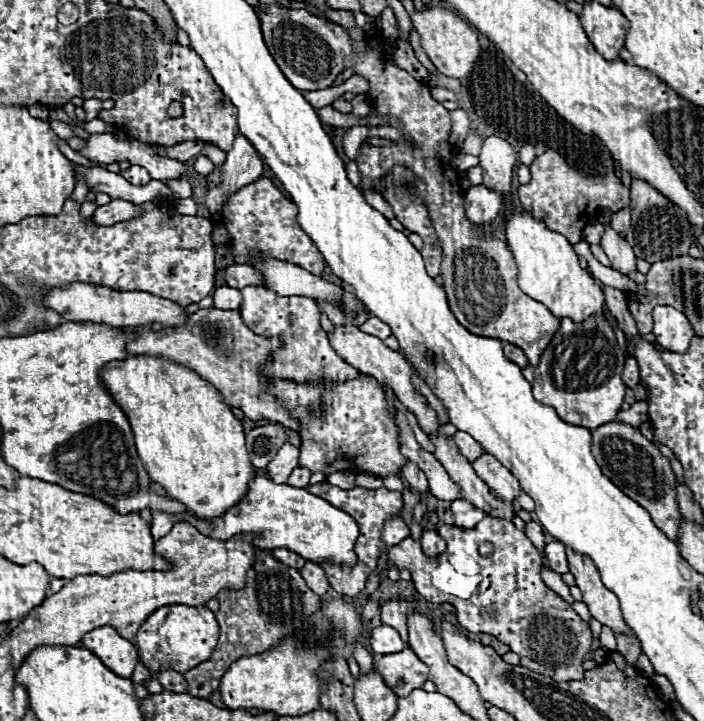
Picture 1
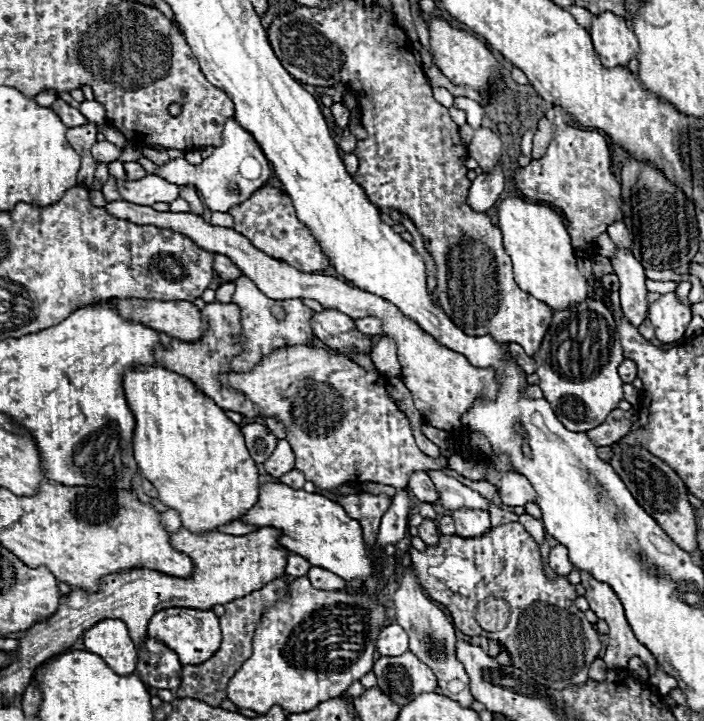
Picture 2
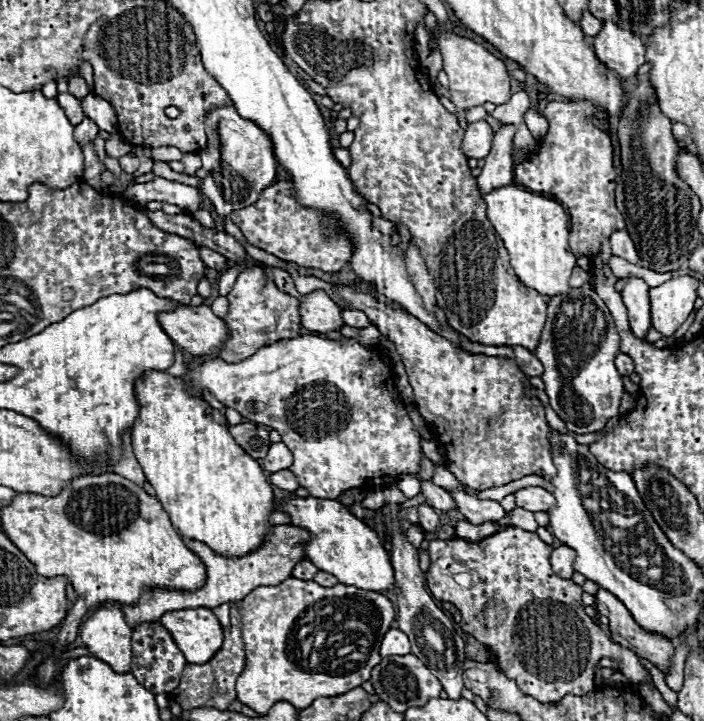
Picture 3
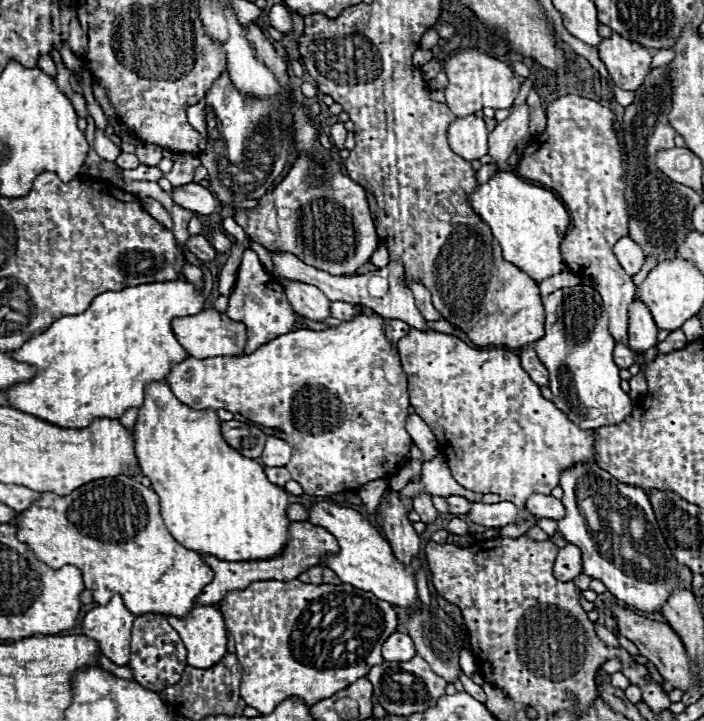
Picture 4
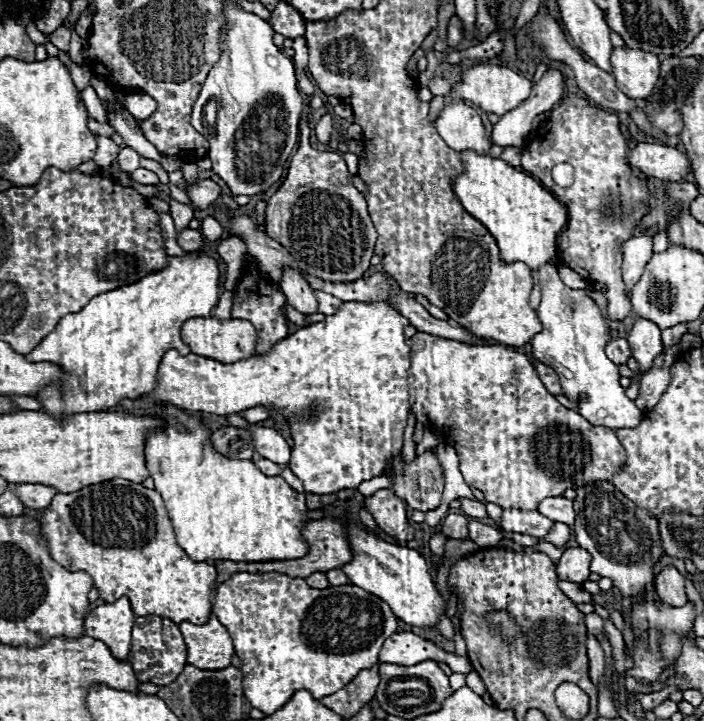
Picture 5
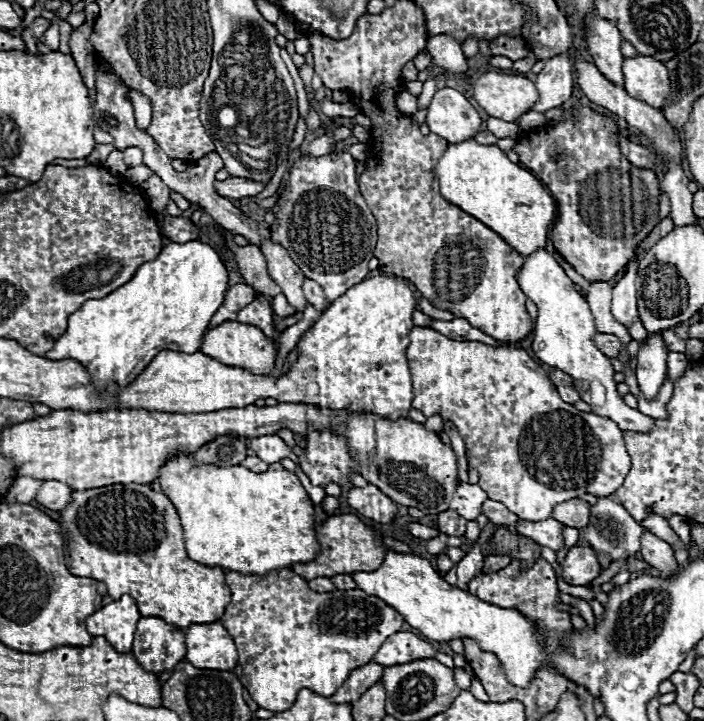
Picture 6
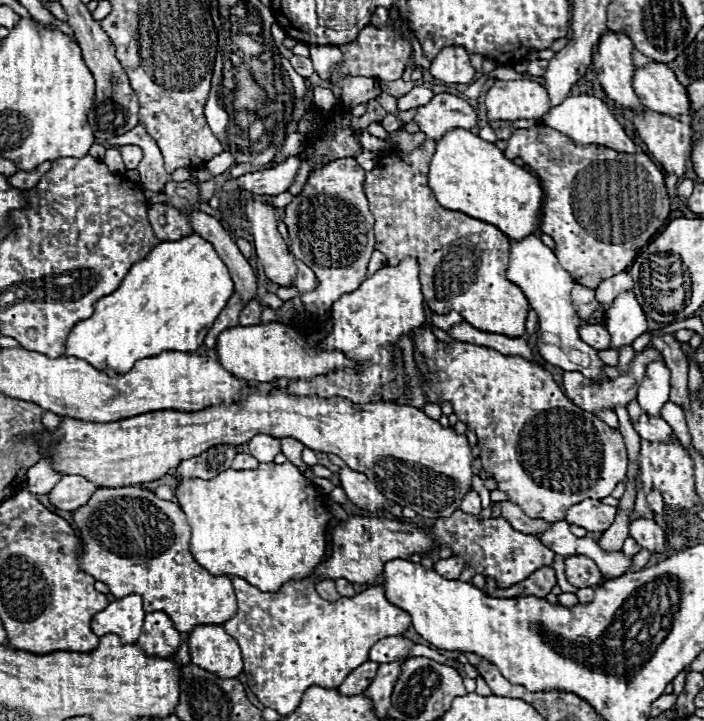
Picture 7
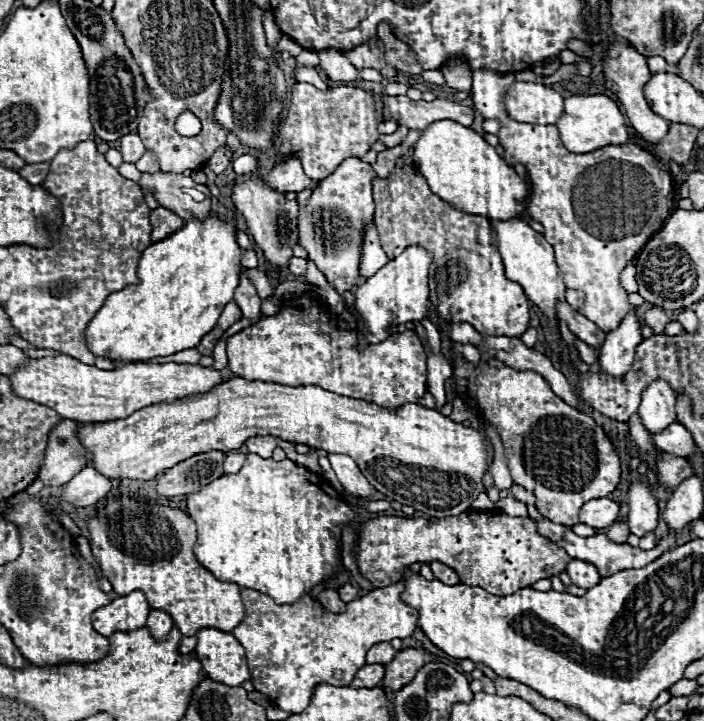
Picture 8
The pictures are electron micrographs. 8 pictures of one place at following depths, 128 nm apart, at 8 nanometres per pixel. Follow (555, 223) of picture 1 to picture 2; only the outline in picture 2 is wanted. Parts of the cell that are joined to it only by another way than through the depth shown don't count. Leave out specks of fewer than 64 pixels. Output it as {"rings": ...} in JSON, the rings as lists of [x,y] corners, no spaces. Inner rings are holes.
{"rings":[[[554,106],[546,118],[552,122],[554,138],[548,152],[540,160],[532,160],[528,166],[516,170],[516,186],[524,198],[548,204],[566,218],[566,228],[572,238],[572,246],[578,250],[592,248],[598,232],[604,232],[608,224],[622,220],[620,210],[620,182],[612,174],[612,158],[608,142],[594,130],[578,130],[566,124],[566,112]]]}

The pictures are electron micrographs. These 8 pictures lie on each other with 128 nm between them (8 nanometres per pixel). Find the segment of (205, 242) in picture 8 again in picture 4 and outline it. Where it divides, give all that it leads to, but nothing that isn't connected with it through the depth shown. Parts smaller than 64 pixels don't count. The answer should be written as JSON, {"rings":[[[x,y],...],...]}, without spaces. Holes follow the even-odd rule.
{"rings":[[[180,278],[174,282],[158,282],[124,288],[120,292],[104,292],[94,298],[92,306],[74,316],[56,320],[48,330],[30,338],[20,350],[10,352],[10,358],[36,366],[36,374],[28,382],[4,388],[8,406],[40,420],[56,424],[60,428],[86,428],[96,418],[118,420],[130,408],[140,408],[144,402],[144,386],[152,380],[162,380],[170,372],[172,364],[184,360],[188,354],[172,334],[172,318],[192,316],[204,310],[206,298],[200,290]]]}

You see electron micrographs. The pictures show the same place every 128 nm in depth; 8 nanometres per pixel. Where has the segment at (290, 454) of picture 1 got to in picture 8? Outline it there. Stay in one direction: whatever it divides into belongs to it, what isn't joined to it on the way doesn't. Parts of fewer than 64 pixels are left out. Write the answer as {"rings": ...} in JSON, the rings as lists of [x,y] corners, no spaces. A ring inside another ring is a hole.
{"rings":[[[252,436],[246,440],[246,446],[252,454],[258,454],[260,458],[272,458],[274,448],[278,448],[274,436]]]}

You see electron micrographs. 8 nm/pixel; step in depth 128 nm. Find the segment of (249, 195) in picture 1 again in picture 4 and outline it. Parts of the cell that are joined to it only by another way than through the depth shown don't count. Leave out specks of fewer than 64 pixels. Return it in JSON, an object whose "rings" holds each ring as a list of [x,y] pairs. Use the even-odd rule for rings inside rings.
{"rings":[[[298,158],[286,178],[272,192],[262,196],[256,208],[238,210],[232,218],[244,228],[250,240],[262,244],[270,252],[290,252],[304,264],[334,276],[352,274],[364,266],[378,248],[366,192],[360,184],[344,176],[334,160],[324,160],[322,166],[326,170],[326,184],[318,186],[308,176],[310,160]]]}

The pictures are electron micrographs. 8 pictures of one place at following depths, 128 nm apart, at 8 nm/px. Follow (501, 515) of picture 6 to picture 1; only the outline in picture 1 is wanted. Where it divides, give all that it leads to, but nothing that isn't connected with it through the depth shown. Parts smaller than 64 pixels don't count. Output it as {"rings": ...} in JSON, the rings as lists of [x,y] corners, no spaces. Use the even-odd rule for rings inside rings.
{"rings":[[[408,460],[404,466],[402,466],[402,476],[406,478],[408,486],[416,492],[424,492],[428,490],[428,482],[426,482],[426,476],[422,476],[422,470],[412,462]]]}

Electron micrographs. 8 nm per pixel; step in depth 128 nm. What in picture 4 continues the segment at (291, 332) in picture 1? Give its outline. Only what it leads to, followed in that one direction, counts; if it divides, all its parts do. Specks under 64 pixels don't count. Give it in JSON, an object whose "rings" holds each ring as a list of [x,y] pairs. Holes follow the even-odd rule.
{"rings":[[[246,250],[242,256],[238,280],[236,280],[236,286],[230,294],[226,314],[230,320],[242,322],[246,326],[246,346],[244,346],[242,354],[250,354],[258,346],[262,346],[282,334],[292,332],[294,324],[296,324],[296,312],[292,310],[292,306],[286,298],[286,290],[276,282],[276,278],[272,274],[268,274],[264,270],[256,252],[252,252],[252,250]]]}

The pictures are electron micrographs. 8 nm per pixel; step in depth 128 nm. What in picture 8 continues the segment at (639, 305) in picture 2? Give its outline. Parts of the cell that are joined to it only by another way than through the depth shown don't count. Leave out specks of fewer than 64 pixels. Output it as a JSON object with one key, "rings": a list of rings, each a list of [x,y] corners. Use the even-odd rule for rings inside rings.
{"rings":[[[656,378],[654,382],[650,382],[642,392],[642,402],[638,408],[638,414],[646,430],[660,432],[668,424],[672,424],[676,416],[674,404],[676,404],[676,394],[666,380]]]}

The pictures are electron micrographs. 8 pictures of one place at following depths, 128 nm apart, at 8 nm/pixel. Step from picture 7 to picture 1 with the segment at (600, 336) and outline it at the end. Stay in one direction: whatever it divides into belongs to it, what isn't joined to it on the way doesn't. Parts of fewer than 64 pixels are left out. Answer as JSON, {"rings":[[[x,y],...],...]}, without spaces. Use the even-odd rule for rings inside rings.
{"rings":[[[628,356],[626,360],[626,366],[624,366],[624,372],[622,372],[622,380],[628,388],[634,388],[636,384],[640,384],[640,374],[638,374],[638,364],[636,364],[636,358]]]}

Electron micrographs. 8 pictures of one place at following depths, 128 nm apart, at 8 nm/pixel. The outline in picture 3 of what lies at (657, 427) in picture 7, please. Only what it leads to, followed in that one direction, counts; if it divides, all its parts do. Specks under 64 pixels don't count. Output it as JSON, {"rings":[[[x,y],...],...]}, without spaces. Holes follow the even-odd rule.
{"rings":[[[572,288],[570,296],[554,296],[548,302],[548,320],[536,356],[544,364],[542,380],[550,406],[566,422],[570,432],[588,434],[602,430],[612,416],[618,416],[624,394],[622,376],[614,368],[618,352],[620,336],[614,328],[614,320],[592,288]]]}

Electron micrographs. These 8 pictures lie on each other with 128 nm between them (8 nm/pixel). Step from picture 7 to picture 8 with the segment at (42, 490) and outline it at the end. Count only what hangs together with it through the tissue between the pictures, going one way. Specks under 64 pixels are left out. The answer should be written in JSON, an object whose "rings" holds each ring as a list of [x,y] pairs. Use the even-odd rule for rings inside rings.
{"rings":[[[60,420],[60,422],[50,430],[44,464],[42,464],[40,472],[38,472],[38,480],[42,480],[44,486],[62,486],[62,484],[66,484],[66,480],[70,480],[70,476],[74,476],[74,472],[80,472],[82,466],[86,464],[86,460],[80,458],[80,454],[82,454],[82,444],[80,444],[78,438],[76,438],[76,428],[78,428],[78,426],[80,426],[80,422]]]}

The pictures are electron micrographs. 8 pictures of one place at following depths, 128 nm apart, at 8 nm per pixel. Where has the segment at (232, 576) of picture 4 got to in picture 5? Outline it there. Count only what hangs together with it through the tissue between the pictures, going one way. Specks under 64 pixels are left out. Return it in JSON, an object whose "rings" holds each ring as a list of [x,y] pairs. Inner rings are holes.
{"rings":[[[336,518],[308,520],[302,528],[302,538],[308,544],[308,554],[304,558],[298,558],[298,560],[276,560],[276,562],[230,562],[230,560],[224,560],[224,562],[216,562],[218,578],[216,578],[214,588],[218,584],[230,580],[232,574],[236,574],[236,572],[254,572],[254,574],[280,572],[280,574],[286,574],[286,576],[292,576],[292,578],[298,578],[298,576],[306,578],[306,576],[310,576],[310,572],[328,572],[328,570],[340,568],[340,566],[344,566],[352,560],[352,552],[350,552],[350,546],[346,542],[346,528]]]}

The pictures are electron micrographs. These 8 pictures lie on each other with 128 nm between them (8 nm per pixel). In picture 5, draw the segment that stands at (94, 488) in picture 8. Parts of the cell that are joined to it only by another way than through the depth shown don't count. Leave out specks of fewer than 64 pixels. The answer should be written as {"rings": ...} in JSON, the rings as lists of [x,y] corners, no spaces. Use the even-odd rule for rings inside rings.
{"rings":[[[16,484],[14,488],[14,494],[20,498],[20,502],[26,508],[34,508],[34,510],[46,508],[50,500],[56,496],[56,492],[58,492],[56,488],[44,484]]]}

